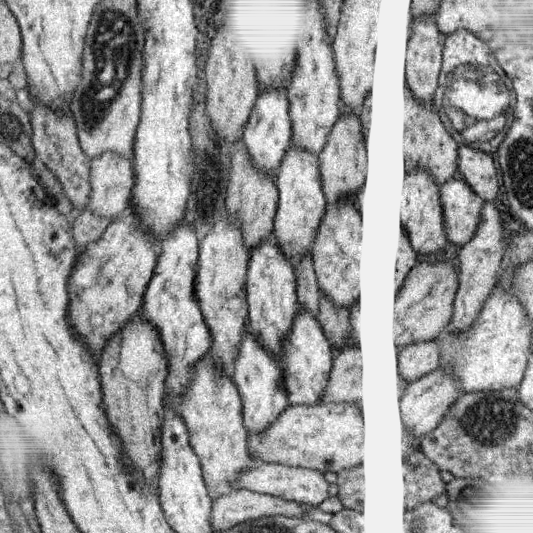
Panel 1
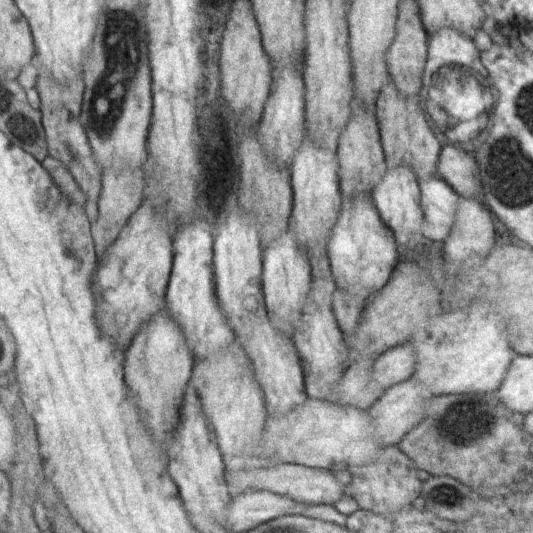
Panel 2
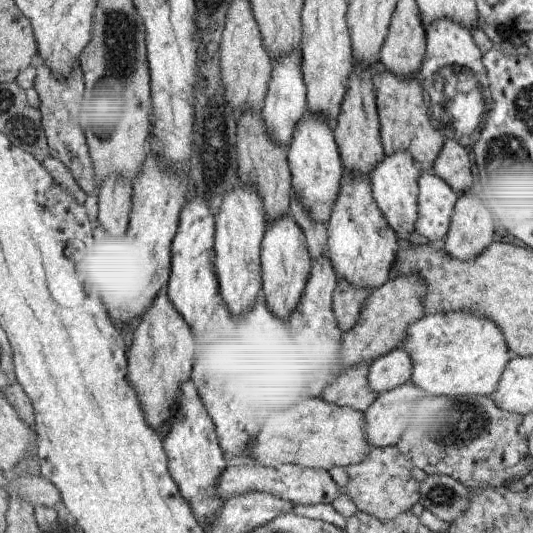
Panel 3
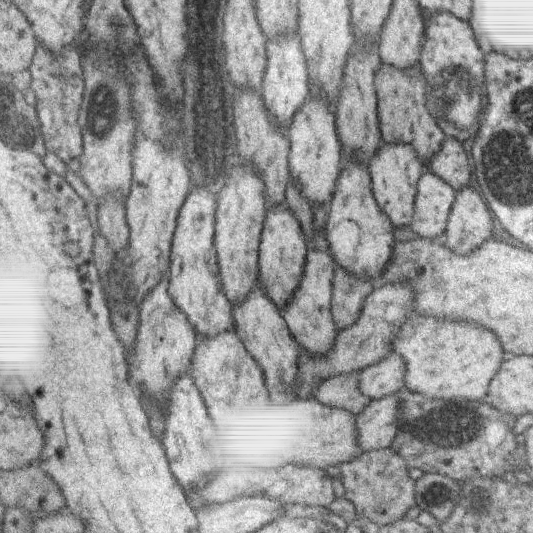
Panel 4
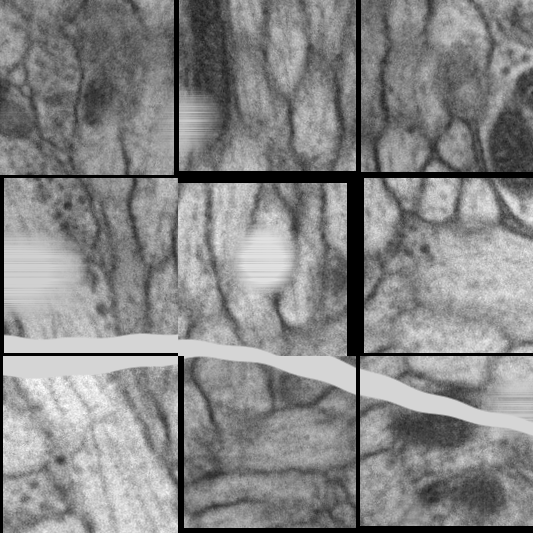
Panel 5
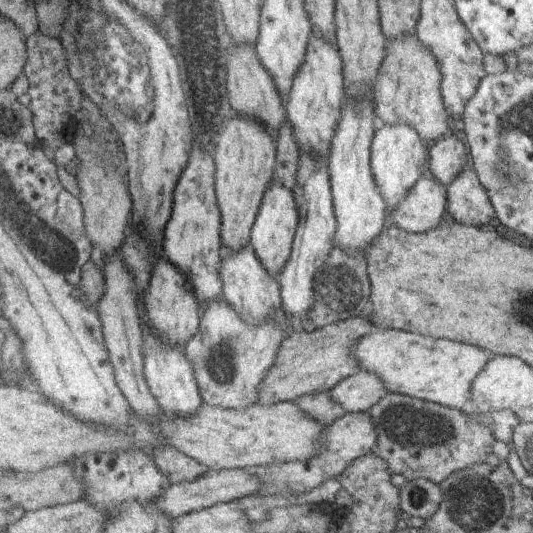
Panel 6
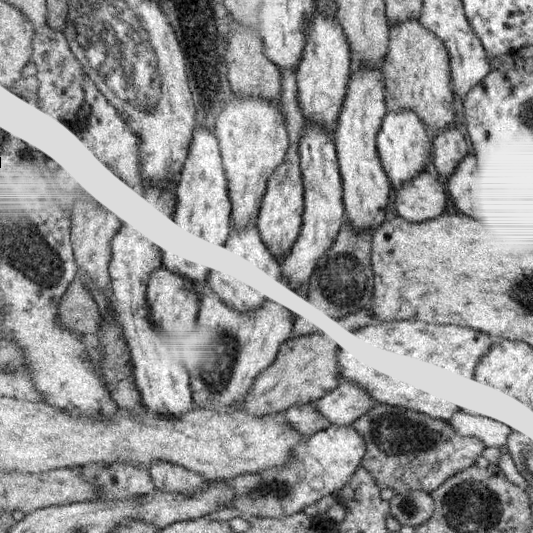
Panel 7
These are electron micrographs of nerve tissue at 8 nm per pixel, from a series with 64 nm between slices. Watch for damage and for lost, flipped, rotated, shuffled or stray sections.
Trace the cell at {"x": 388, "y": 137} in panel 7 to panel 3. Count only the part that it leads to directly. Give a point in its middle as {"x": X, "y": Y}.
{"x": 395, "y": 184}

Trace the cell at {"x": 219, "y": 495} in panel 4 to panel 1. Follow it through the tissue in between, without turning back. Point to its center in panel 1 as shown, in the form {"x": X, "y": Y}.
{"x": 305, "y": 486}

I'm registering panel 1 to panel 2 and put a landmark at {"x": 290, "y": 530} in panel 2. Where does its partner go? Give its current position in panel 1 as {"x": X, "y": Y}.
{"x": 270, "y": 530}

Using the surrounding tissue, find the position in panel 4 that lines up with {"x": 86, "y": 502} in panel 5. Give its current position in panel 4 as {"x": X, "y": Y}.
{"x": 84, "y": 497}

